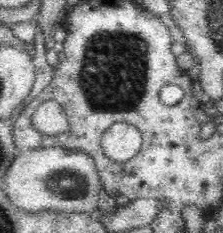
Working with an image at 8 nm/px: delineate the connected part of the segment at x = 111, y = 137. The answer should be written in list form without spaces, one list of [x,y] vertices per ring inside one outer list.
[[[117,123],[105,131],[101,145],[104,154],[112,161],[127,162],[139,153],[142,136],[137,127],[127,123]]]

